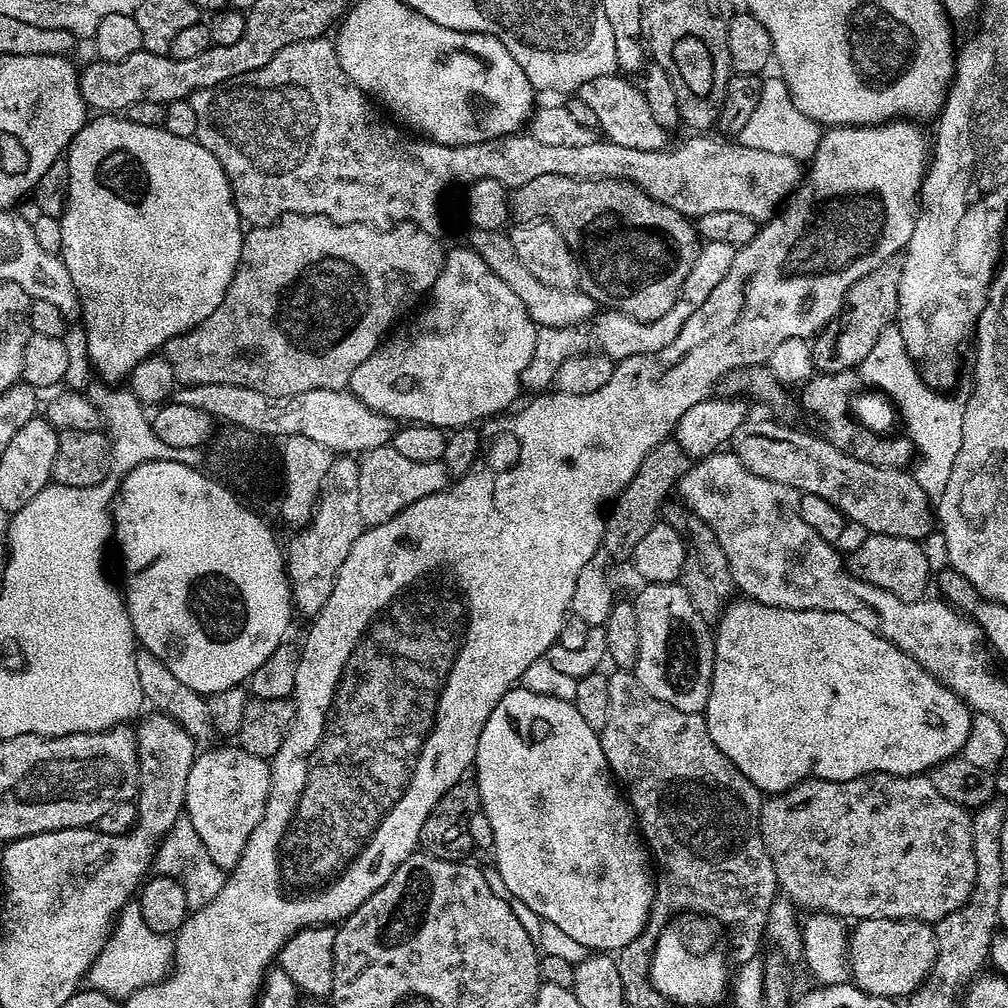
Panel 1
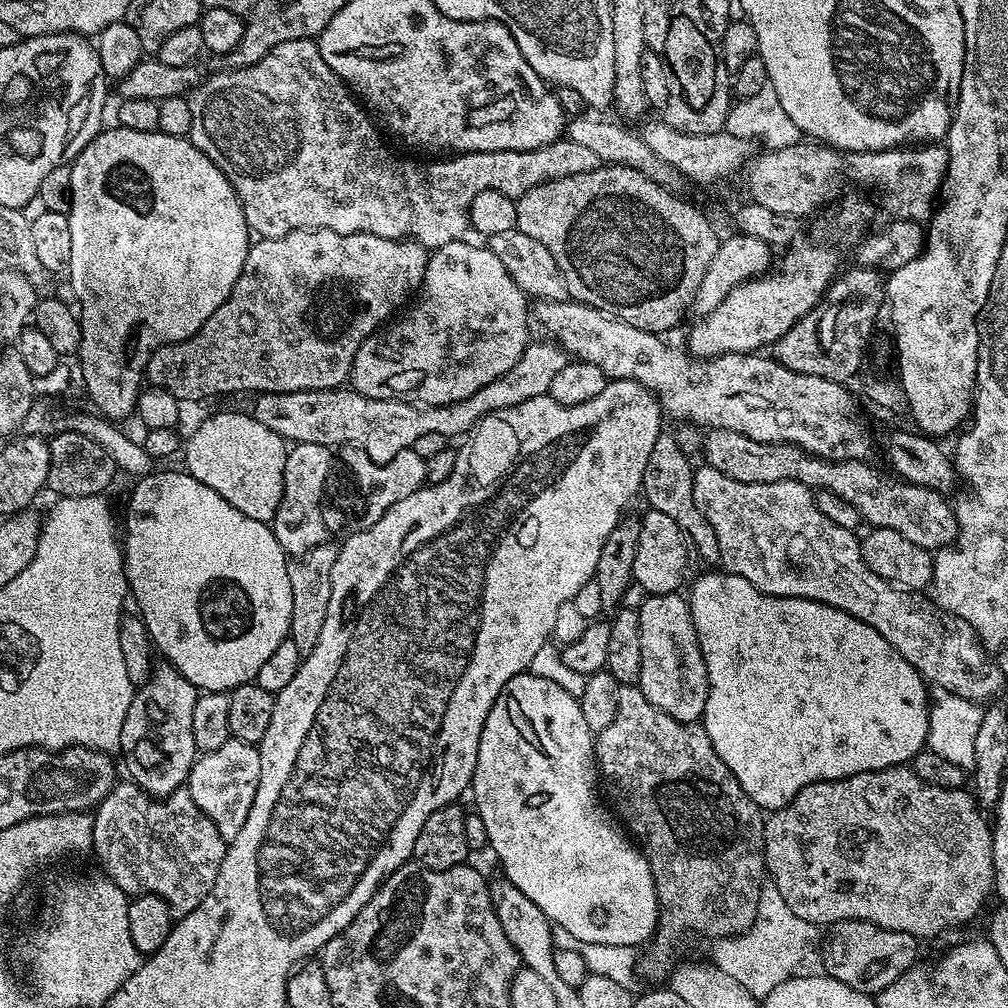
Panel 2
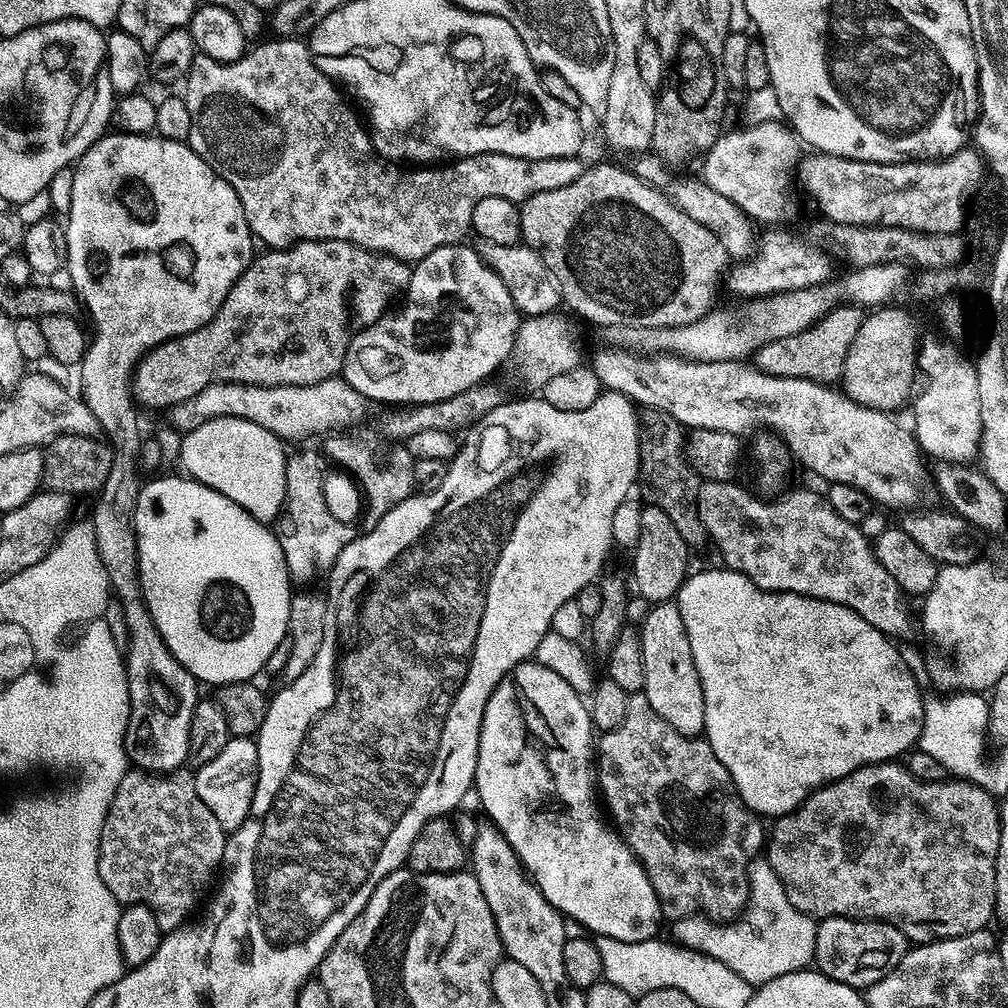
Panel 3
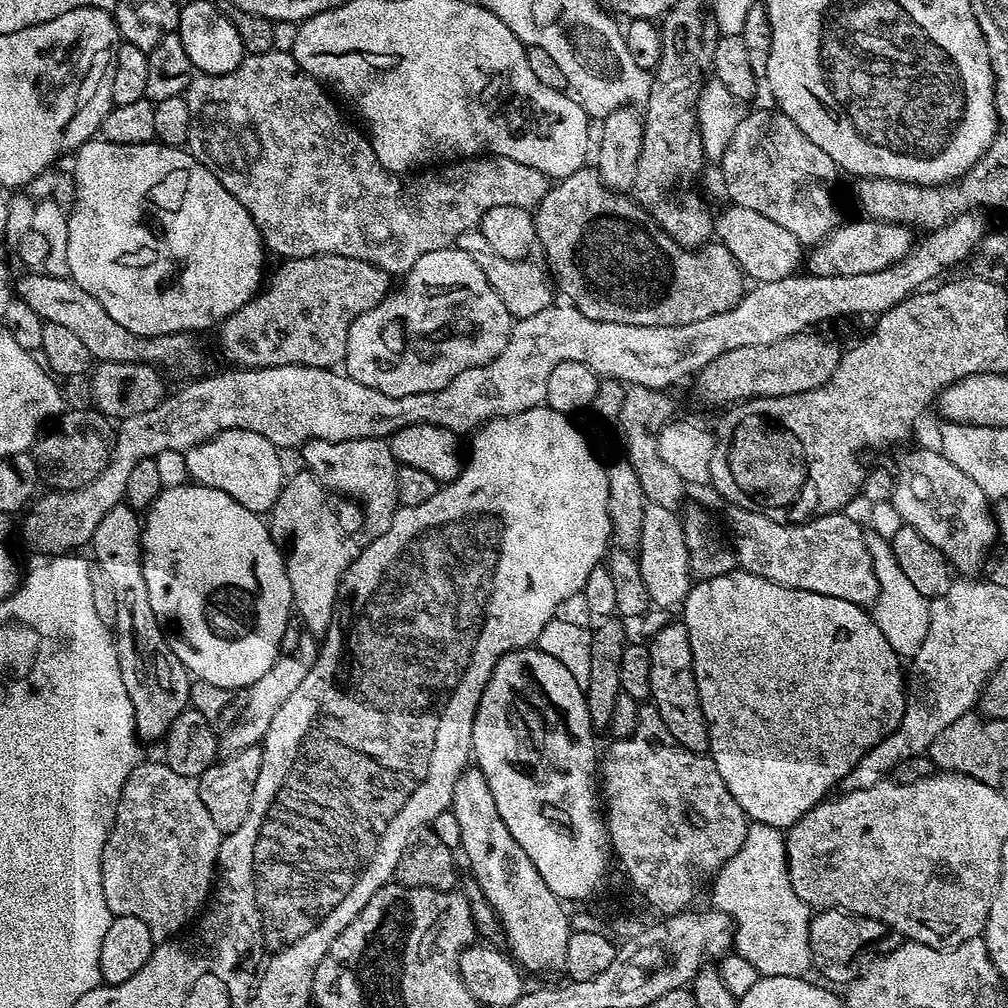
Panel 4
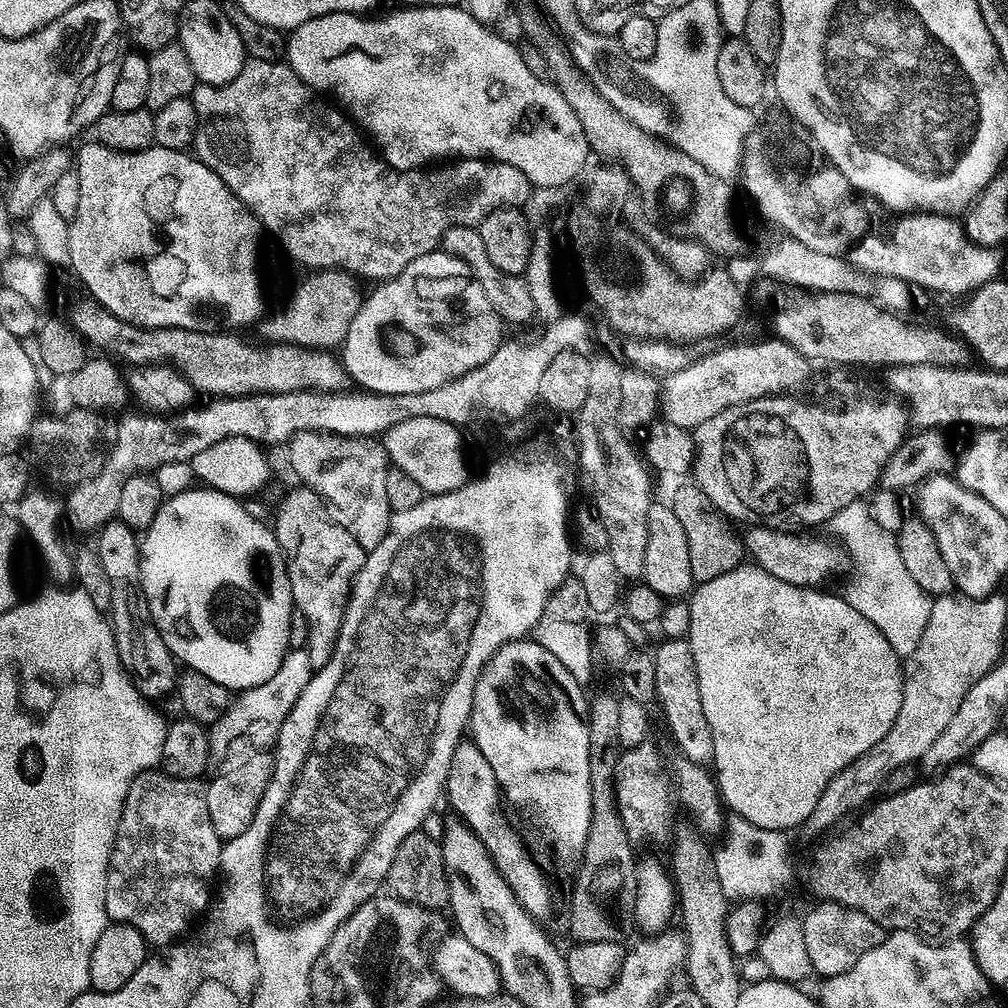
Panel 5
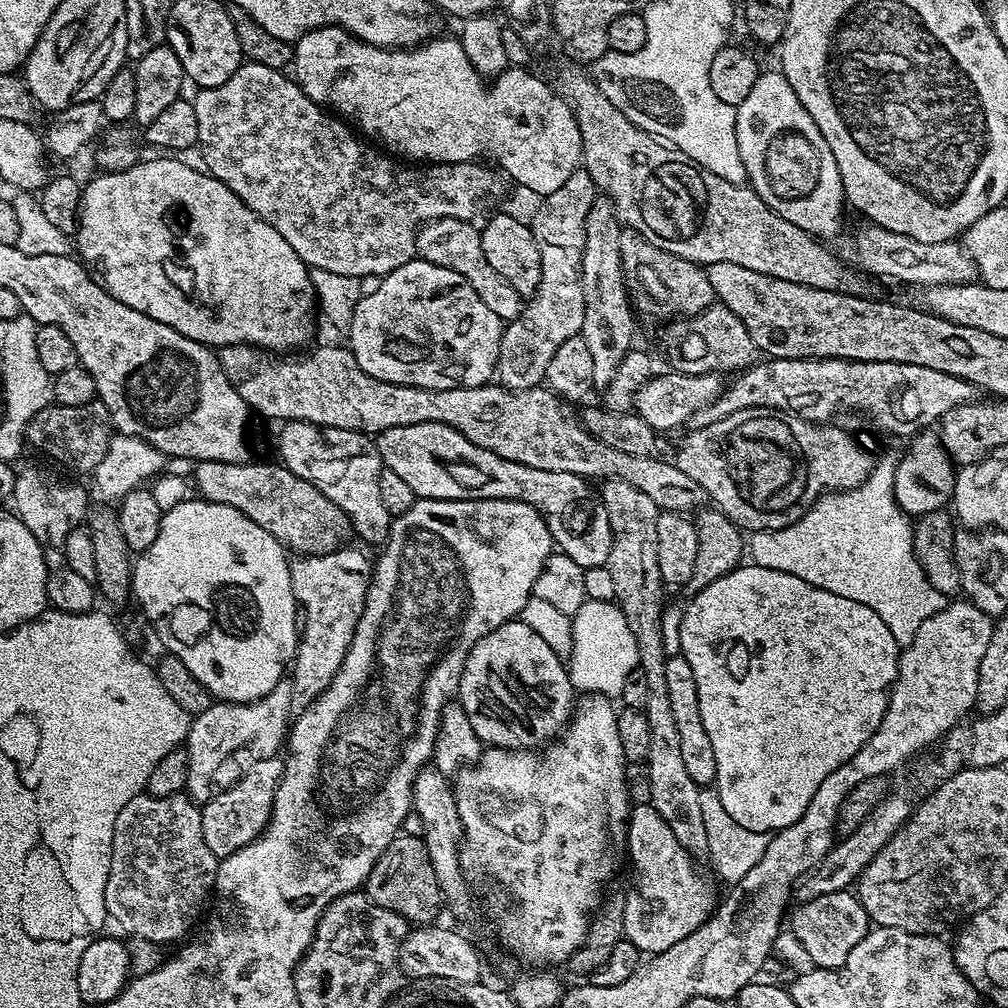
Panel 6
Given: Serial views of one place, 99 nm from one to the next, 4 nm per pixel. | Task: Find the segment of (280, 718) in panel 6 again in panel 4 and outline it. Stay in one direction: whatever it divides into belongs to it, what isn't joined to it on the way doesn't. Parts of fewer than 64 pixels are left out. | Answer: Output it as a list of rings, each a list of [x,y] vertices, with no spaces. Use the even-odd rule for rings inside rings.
[[[304,634],[293,651],[276,657],[274,666],[270,666],[270,670],[266,670],[266,674],[262,674],[262,678],[258,678],[258,682],[247,689],[244,708],[239,718],[219,733],[218,752],[221,757],[227,758],[247,748],[257,747],[263,741],[266,730],[270,730],[270,722],[274,722],[274,714],[278,714],[282,702],[286,702],[286,698],[290,698],[294,690],[298,690],[302,678],[310,674],[318,653],[320,644],[317,637]]]

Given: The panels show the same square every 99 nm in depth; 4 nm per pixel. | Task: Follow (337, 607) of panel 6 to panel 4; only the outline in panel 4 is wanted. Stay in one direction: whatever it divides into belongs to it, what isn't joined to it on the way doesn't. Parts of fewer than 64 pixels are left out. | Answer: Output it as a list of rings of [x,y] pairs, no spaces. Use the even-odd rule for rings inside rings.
[[[299,470],[283,481],[283,488],[272,509],[267,513],[268,535],[284,553],[286,574],[290,578],[292,606],[295,615],[311,635],[325,635],[336,615],[338,590],[345,570],[352,565],[358,544],[340,525],[338,517],[328,505],[329,493],[318,477],[307,470]]]

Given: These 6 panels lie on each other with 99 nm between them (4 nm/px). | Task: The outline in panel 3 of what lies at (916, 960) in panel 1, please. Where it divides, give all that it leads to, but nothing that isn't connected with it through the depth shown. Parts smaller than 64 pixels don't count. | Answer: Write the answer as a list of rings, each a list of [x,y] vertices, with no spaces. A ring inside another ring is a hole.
[[[827,916],[816,925],[814,964],[824,976],[857,990],[867,990],[902,962],[909,947],[909,940],[892,924],[883,924],[881,920],[852,920],[849,916]]]

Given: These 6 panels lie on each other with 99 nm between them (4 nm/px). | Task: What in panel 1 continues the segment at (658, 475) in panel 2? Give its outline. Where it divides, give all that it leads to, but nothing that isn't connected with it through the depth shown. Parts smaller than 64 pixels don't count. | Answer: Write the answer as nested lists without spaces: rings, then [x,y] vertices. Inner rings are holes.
[[[682,506],[670,508],[665,511],[665,514],[667,513],[666,522],[684,536],[689,548],[685,551],[680,583],[690,595],[694,610],[701,614],[703,620],[709,624],[717,623],[724,608],[727,607],[728,601],[731,601],[734,596],[730,562],[726,562],[725,551],[722,550],[717,536],[710,530],[710,526],[706,526],[697,515]]]

